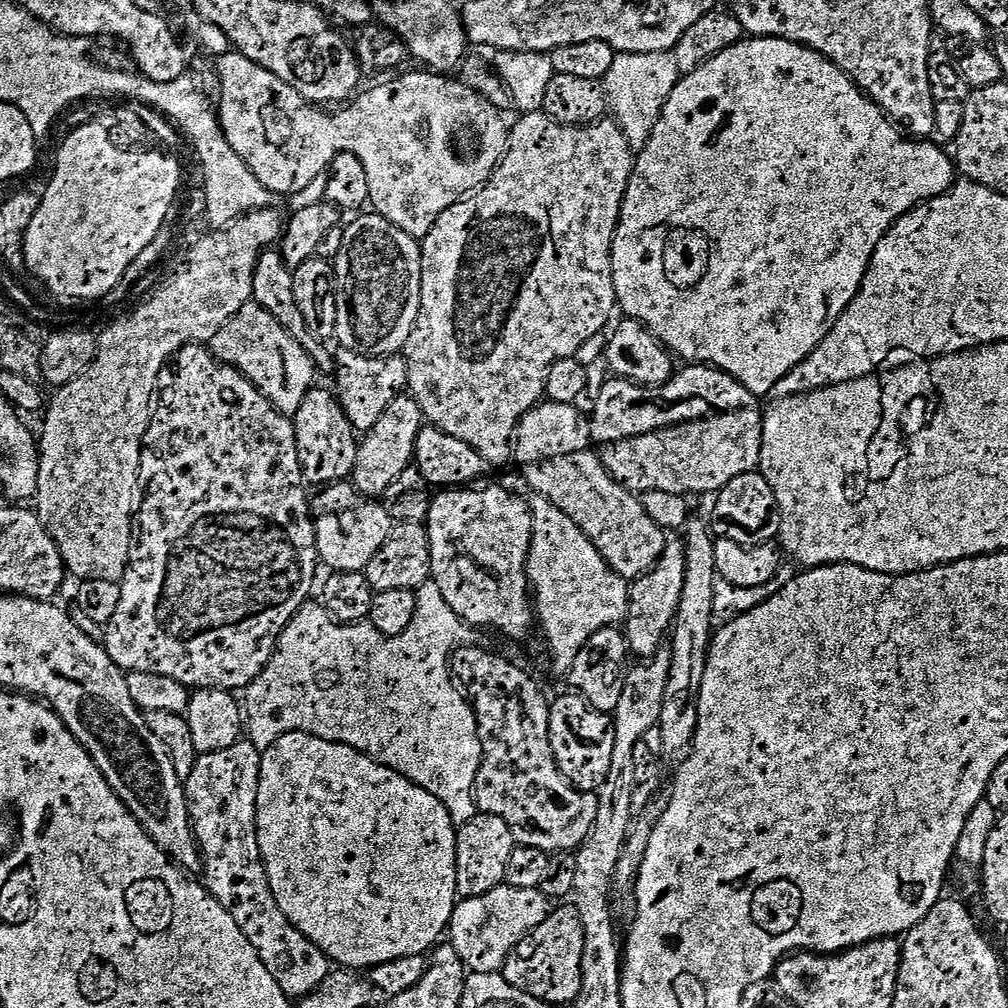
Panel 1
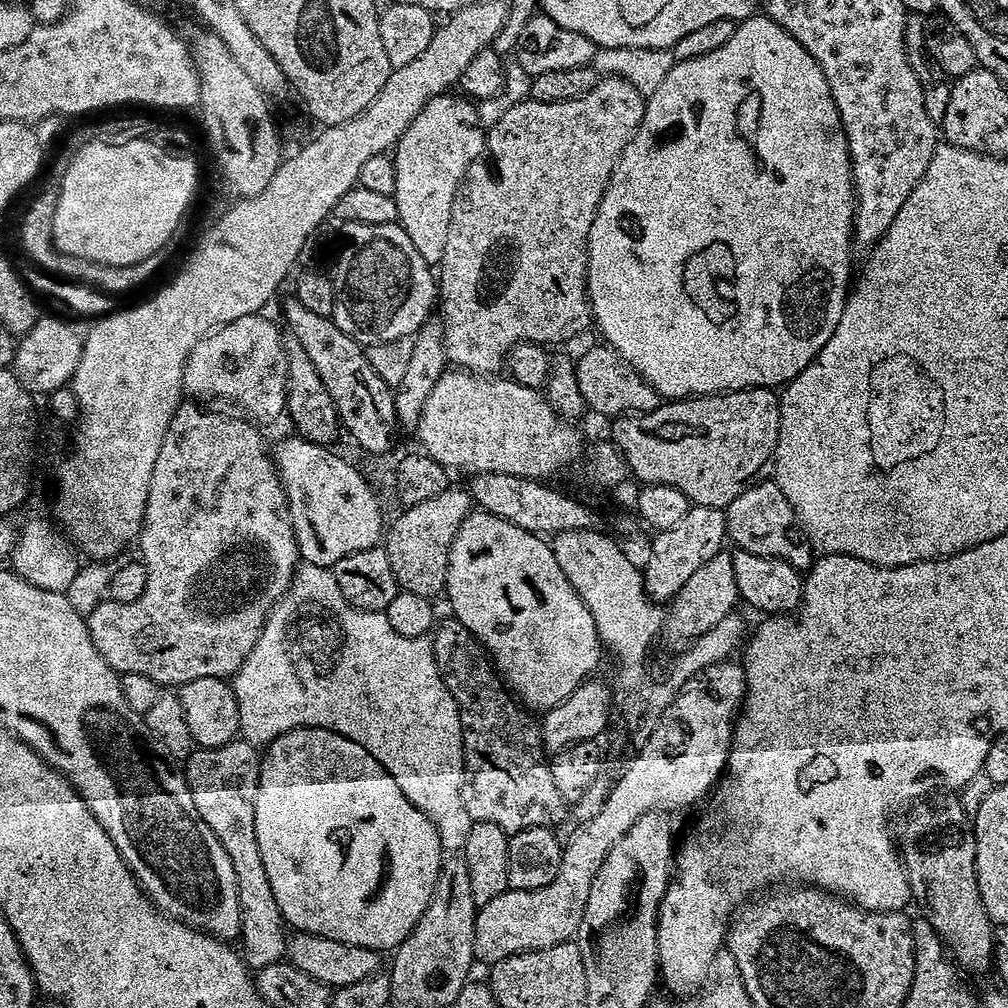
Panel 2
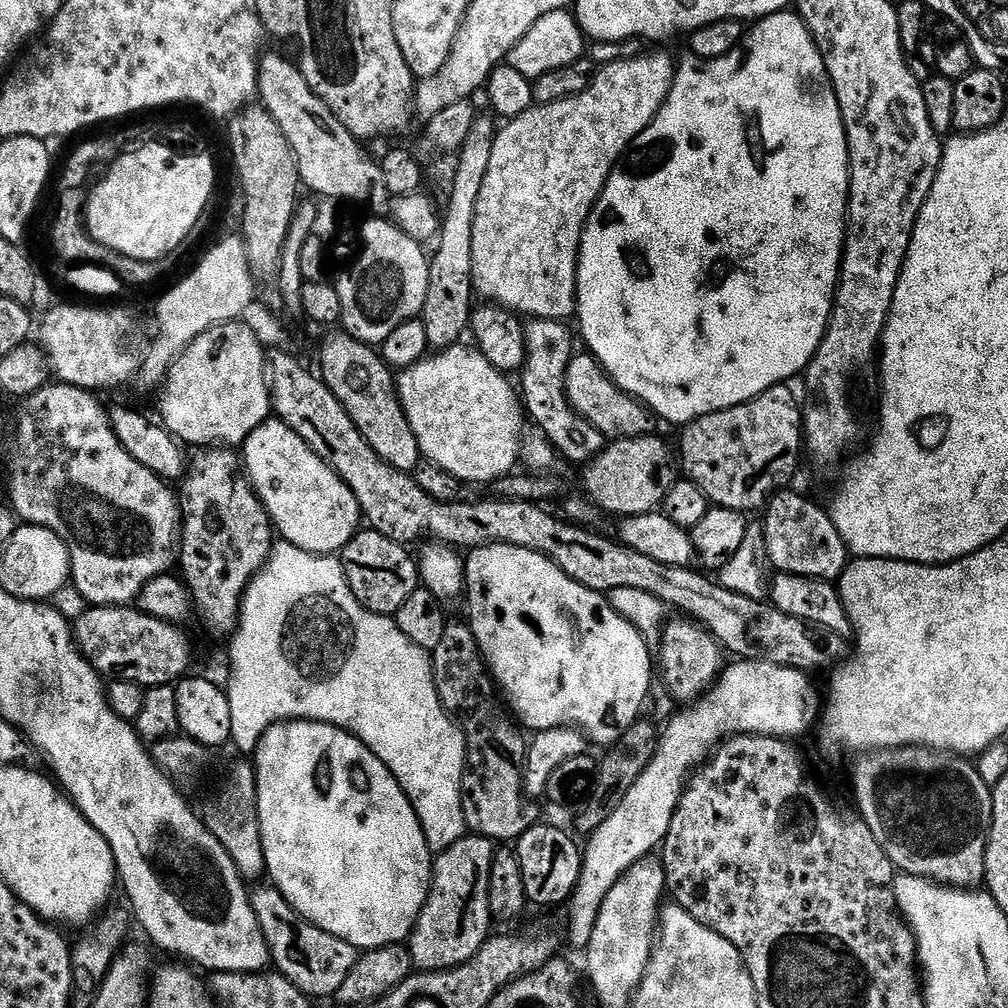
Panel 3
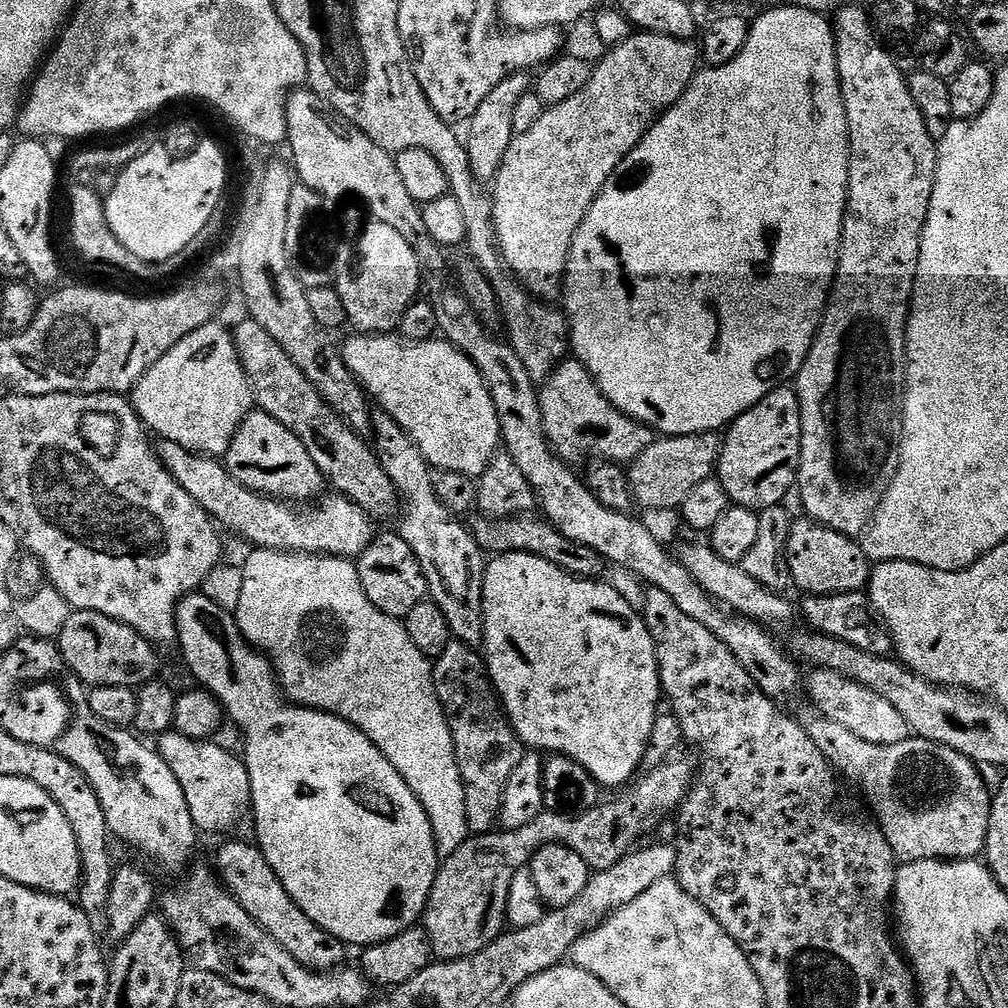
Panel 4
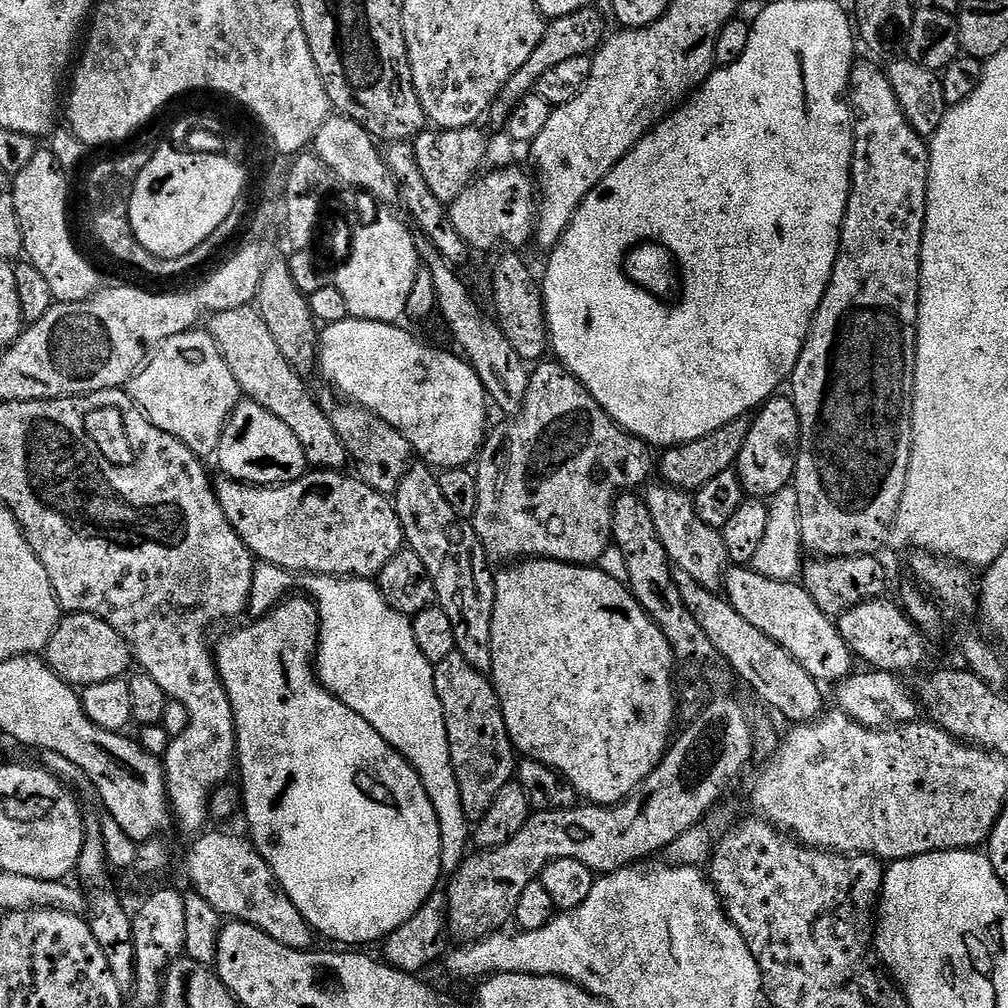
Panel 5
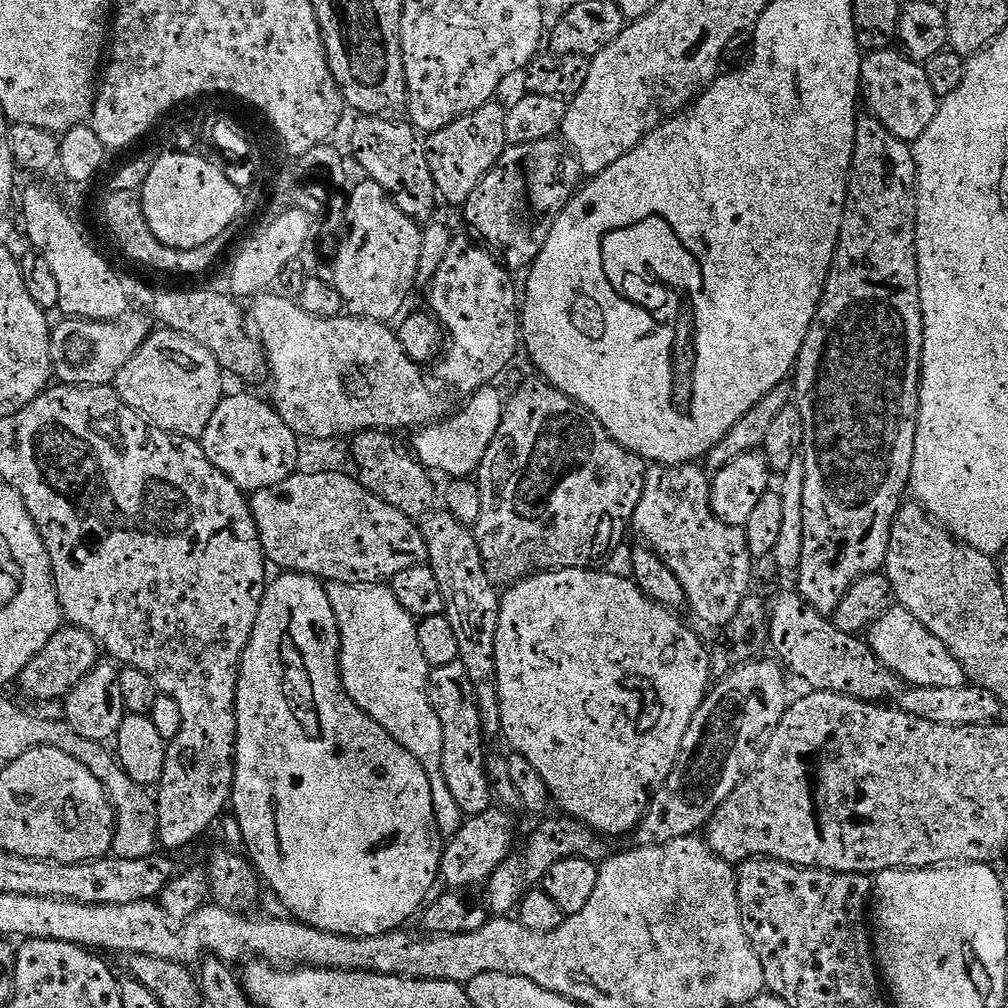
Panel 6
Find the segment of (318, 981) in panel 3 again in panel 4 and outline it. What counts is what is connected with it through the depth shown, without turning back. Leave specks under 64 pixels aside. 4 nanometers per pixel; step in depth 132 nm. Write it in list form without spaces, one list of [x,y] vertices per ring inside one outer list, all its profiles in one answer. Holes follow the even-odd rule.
[[[232,840],[229,844],[222,845],[214,868],[224,887],[240,903],[242,910],[246,910],[246,914],[250,914],[250,918],[254,918],[254,922],[258,922],[264,932],[269,932],[274,942],[278,942],[278,946],[282,946],[282,950],[286,950],[286,954],[290,954],[294,962],[306,966],[311,972],[330,972],[345,963],[344,943],[334,938],[334,934],[319,928],[296,905],[286,886],[282,886],[278,874],[274,874],[270,862],[266,862],[264,852],[255,843]]]

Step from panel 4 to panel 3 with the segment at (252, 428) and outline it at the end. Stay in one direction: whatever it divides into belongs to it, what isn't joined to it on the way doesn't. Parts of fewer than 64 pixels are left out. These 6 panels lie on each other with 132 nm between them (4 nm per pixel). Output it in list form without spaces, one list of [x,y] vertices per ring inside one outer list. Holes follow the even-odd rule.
[[[269,418],[242,445],[242,468],[264,503],[275,531],[285,541],[316,556],[343,553],[362,528],[358,498],[346,482],[290,425]]]

